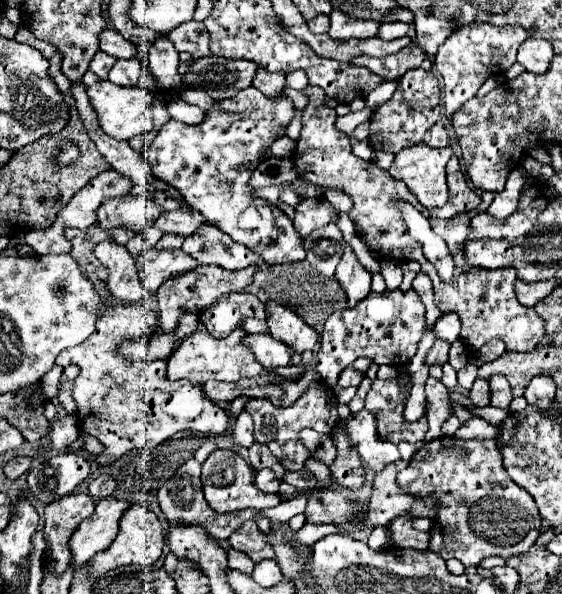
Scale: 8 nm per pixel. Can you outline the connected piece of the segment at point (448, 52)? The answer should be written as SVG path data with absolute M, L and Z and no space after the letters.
M472 22L458 30L454 30L448 40L438 48L434 56L436 70L442 76L444 84L444 112L452 122L452 114L472 96L476 96L478 88L496 74L504 74L514 62L518 46L528 38L528 32L518 26L492 26L484 22Z

